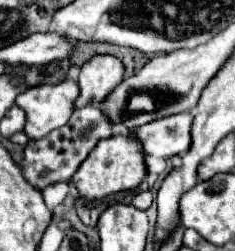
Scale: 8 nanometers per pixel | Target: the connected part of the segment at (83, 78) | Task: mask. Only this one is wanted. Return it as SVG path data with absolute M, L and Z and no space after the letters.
M96 54L92 56L78 74L78 86L80 96L76 100L76 108L82 108L86 104L104 102L108 94L124 80L124 64L110 56L110 54Z

